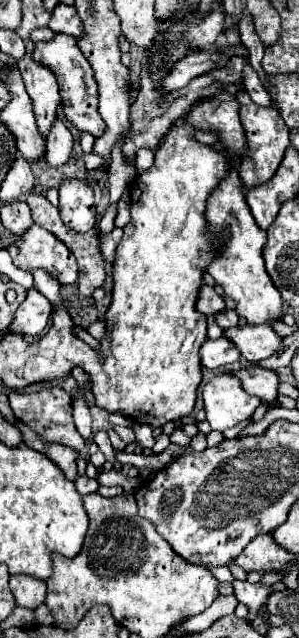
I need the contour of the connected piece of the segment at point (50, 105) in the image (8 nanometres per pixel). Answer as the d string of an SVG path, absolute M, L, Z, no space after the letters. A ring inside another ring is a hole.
M26 53L18 61L18 71L22 73L28 95L32 97L38 129L42 135L48 135L56 119L56 107L60 103L60 93L58 93L58 83L54 79L54 73L48 67L34 63L34 57L30 53Z

